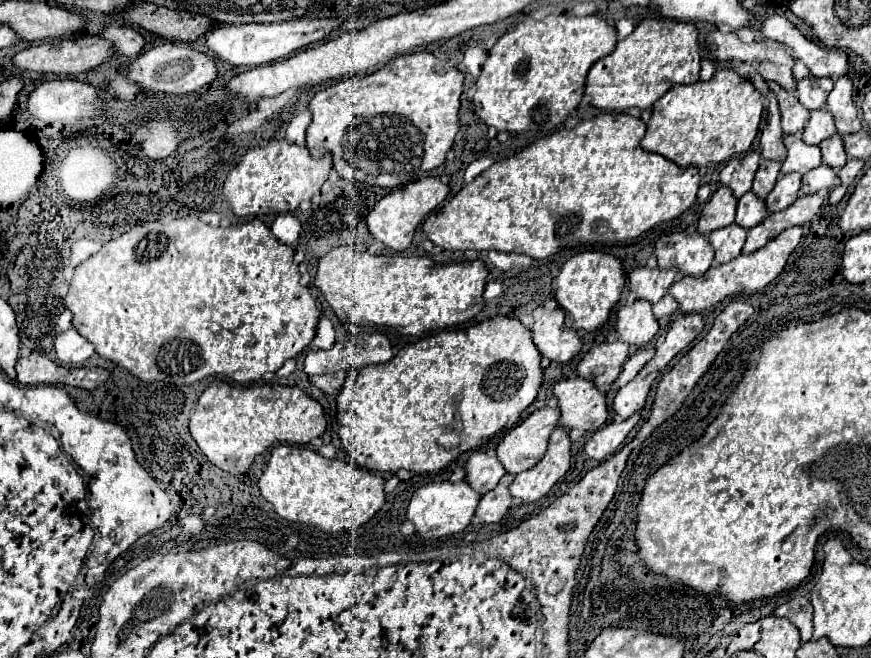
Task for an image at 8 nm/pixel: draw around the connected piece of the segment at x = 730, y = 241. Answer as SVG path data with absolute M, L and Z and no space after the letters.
M730 224L726 228L714 230L710 234L710 246L714 248L714 260L722 264L722 262L730 262L732 258L736 258L742 252L746 234L748 232L740 228L738 224Z

